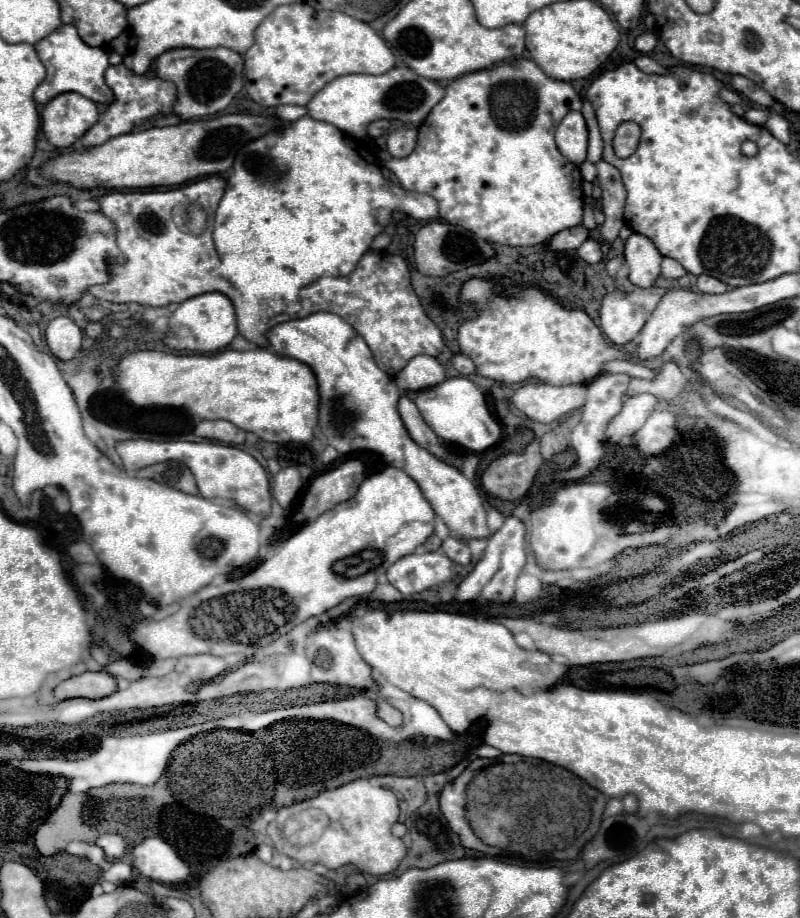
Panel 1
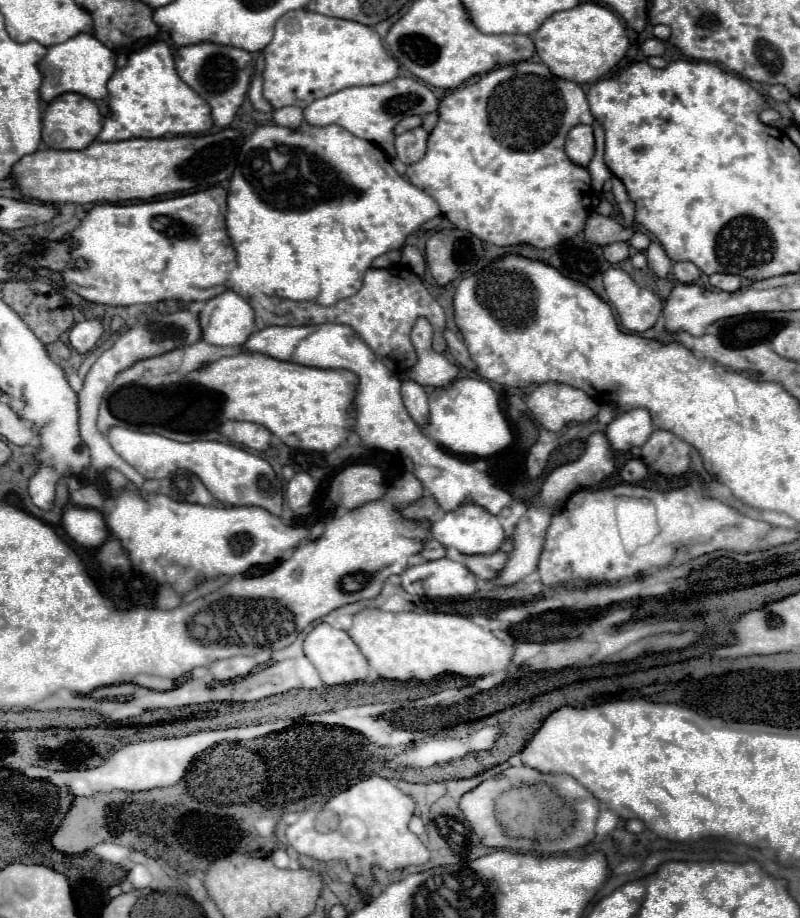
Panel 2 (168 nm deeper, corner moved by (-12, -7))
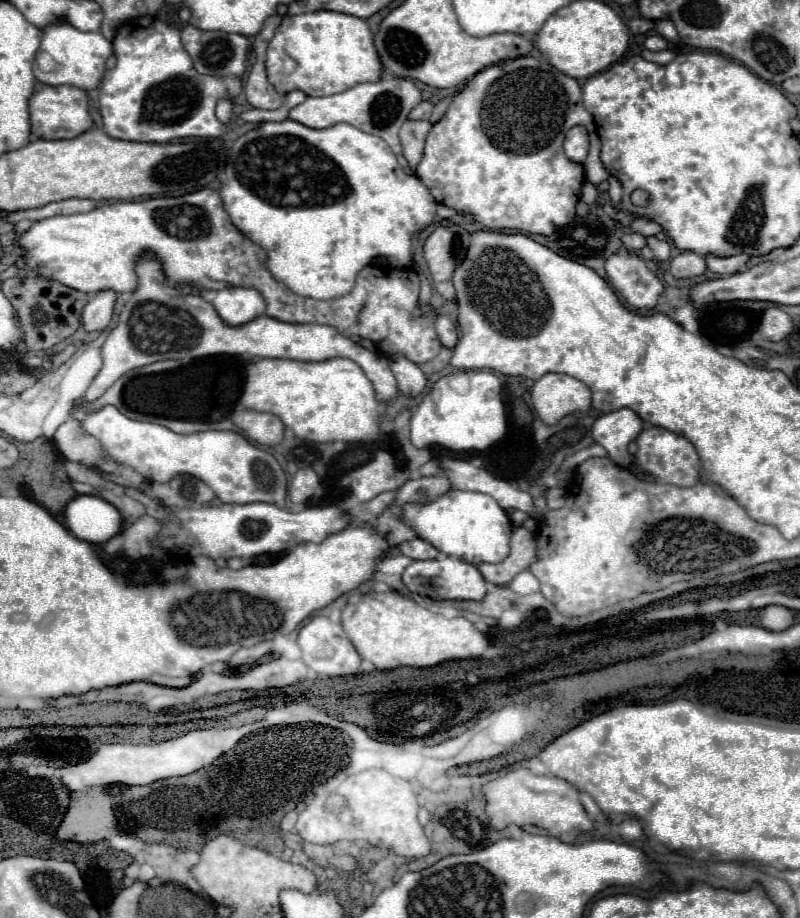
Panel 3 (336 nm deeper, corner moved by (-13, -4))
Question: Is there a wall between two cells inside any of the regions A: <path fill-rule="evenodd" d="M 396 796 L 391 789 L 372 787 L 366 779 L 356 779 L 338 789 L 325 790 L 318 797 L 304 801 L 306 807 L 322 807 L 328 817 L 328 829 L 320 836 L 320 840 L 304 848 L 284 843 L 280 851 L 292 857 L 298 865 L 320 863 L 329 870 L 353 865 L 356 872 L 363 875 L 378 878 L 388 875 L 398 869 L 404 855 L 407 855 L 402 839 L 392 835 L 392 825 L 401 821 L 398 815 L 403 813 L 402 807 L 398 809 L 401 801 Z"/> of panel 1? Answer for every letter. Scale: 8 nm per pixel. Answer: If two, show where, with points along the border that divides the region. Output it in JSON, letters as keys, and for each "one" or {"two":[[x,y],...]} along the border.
{"A":"one"}

